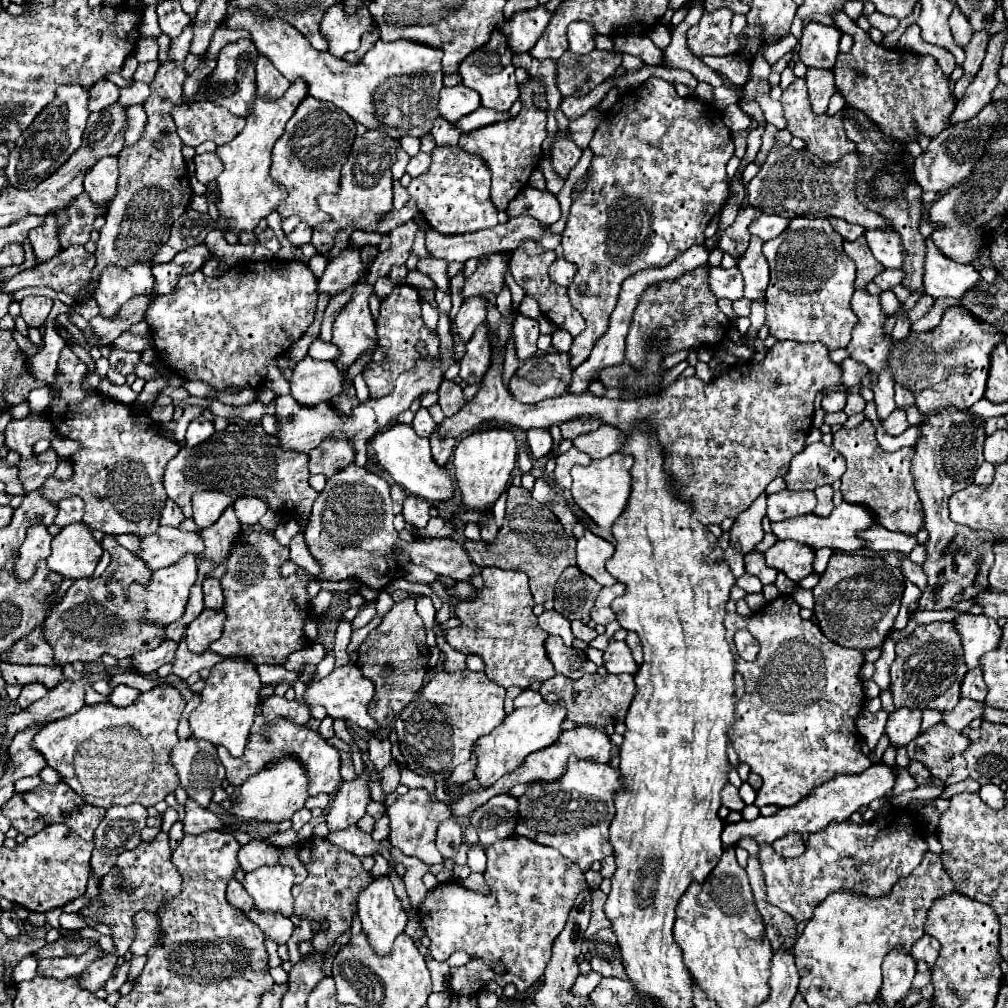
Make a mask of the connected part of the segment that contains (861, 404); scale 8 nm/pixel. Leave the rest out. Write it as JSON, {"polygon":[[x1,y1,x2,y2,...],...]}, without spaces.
{"polygon":[[847,394,847,406,845,406,845,414,847,416,853,416,853,414,859,414,865,410,865,400,861,394]]}

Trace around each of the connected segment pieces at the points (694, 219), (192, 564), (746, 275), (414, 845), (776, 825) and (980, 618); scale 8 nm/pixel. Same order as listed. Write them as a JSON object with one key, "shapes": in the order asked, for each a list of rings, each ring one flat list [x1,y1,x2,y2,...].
{"shapes":[[[649,78,635,90,627,90,613,110,599,122,589,144,593,150,591,168,587,172,585,188,573,190,569,220,563,230,565,258,579,266,573,284,569,286,569,300,587,322,587,328,575,337,569,351,571,366,579,366,588,359,593,342,607,330,609,316,617,304,621,282,645,268,659,268,673,262,693,244,703,244,705,226,719,214,729,196,725,166,733,156,733,140,721,116,695,116,691,104,677,96,672,84,661,78]],[[185,556,185,560,179,560,167,568,161,568,161,570,155,570,153,572,153,580,147,588,139,588,137,584,127,588,127,596,129,600,143,600,147,604,147,616,145,620,147,622,159,622,163,626,171,624,171,622,177,622,183,614,185,614,185,608,187,608,187,600,189,600,189,590,191,586,197,582,197,562,195,562,195,556]],[[753,236,745,254,737,258,737,268,745,280,745,298,749,300,765,298,765,290,769,284,769,264,761,252,761,246,763,242]],[[417,788,417,790,409,790,403,796,397,796,393,800,393,804,389,804,387,814,391,820,389,822,389,826,391,826,391,840,389,842,395,848,399,848,405,856,417,856,425,864,441,864,443,862,443,856,435,848,435,832,437,832,439,822,451,818,451,810,447,804,439,802,425,788]],[[885,762,873,764,861,774,843,774,843,776,837,776,835,780,831,780,827,784,821,784,819,788,815,788,815,792,811,792,811,796,801,800,797,806,781,808,773,816,759,816,759,818,755,818,751,822,749,820,741,820,741,822,735,822,735,824,727,824,725,830,723,830,721,840,723,840,723,846,727,846,727,844,735,846,735,842,739,838,753,836,759,844,773,844,777,838,785,836,787,832,799,832,799,834,819,832,831,820,843,822,853,812,857,812,861,806,867,806,873,800,885,798,893,790,893,786,895,786,895,768,887,766]],[[963,612,953,620,953,626,961,638,963,656,969,668,979,666,979,658,997,648,1001,638,1001,626,995,618,989,618,985,614,969,614]]]}

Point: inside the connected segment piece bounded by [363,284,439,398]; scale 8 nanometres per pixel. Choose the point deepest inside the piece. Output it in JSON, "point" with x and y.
{"point":[400,325]}

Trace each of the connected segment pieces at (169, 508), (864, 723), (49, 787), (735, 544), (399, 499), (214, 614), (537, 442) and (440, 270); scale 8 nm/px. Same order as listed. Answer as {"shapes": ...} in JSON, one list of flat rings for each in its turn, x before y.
{"shapes":[[[167,500,165,508,161,512,161,520,159,520,161,526,179,526,183,520,185,520,185,516,183,516,181,508,173,500]],[[863,708,863,712,859,714,859,718,857,718,857,730,867,740,869,750,875,750,877,740,885,732,887,718,889,718,889,714,885,710,879,710,877,714,871,714,867,708]],[[65,782,43,784,31,792,25,792,23,796,25,802,45,818,47,824,67,824,83,840,93,838,95,828,105,816,103,808,87,804]],[[763,492,753,504,749,512,741,512,735,518,733,528,729,530,729,544,731,548,735,548,741,554,749,554,753,552,753,548,763,540,765,532,761,528,761,520,765,516,765,498,767,494]],[[393,484,393,486,391,486,391,498,393,498,393,502,395,502,393,512,395,512,395,514,401,514,401,510,403,510,403,500,407,498,407,492,405,492,401,486]],[[205,608,189,626,187,626,187,646,191,652,201,654,207,650,211,642,215,642,225,624,225,612,223,610,213,610]],[[535,428,535,430,529,430,527,432,527,446,529,446,529,452,531,456,537,460,545,454,551,452,553,448,553,440,551,440,551,432,547,428]],[[433,258,433,260,419,260,415,270,419,270,419,272,423,272,423,274,431,276,431,278,437,282,439,290,441,290,441,292,445,292,445,294,449,294,449,292,451,292,451,288,449,288,449,276,447,276,447,268,449,268,447,260]]]}

